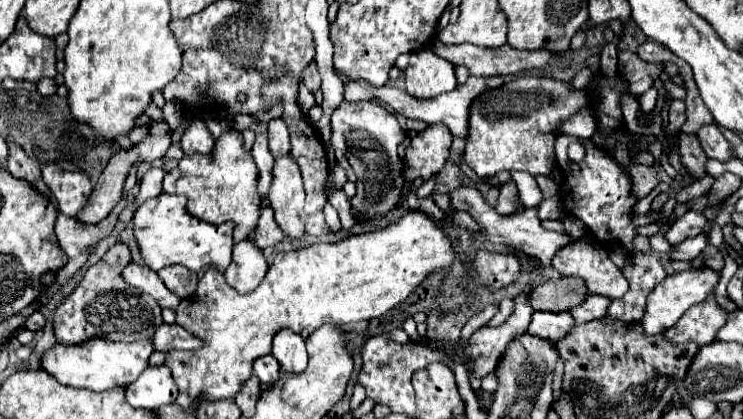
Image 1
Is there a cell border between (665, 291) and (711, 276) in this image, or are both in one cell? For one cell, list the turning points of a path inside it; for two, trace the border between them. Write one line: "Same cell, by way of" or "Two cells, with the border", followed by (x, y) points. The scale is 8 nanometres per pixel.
Same cell, by way of (696, 282)

